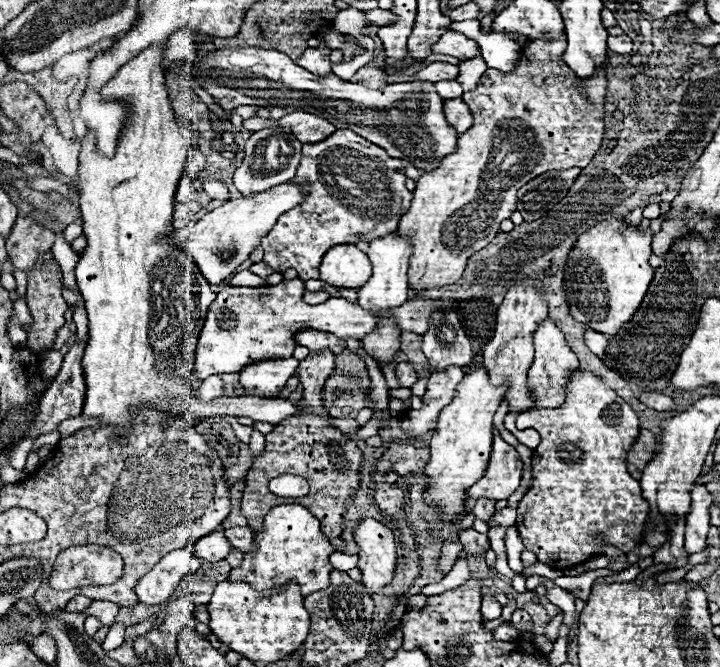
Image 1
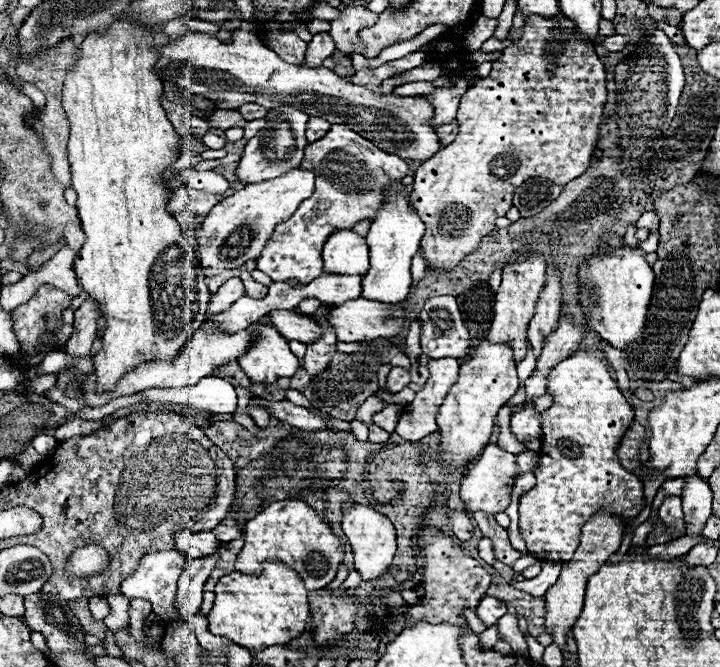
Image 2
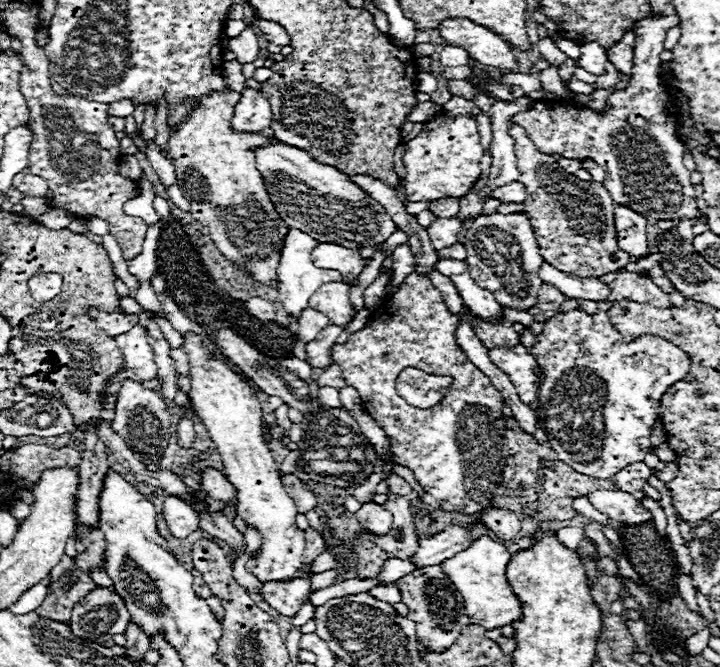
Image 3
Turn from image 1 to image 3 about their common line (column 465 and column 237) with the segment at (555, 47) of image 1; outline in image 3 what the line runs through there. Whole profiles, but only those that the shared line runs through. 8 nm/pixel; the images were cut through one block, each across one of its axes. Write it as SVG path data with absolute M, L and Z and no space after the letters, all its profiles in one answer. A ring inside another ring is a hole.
M234 90L202 96L190 120L170 136L166 158L176 166L176 178L184 198L190 202L192 218L208 228L218 252L246 272L250 280L272 286L278 282L276 268L288 226L270 202L250 150L252 146L264 144L268 136L260 132L230 132L232 112L238 100L240 94Z

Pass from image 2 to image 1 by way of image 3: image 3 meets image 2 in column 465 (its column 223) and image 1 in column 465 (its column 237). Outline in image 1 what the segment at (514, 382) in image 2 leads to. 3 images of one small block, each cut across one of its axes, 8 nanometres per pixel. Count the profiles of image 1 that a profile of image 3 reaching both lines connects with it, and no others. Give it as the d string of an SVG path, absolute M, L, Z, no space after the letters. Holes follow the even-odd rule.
M478 366L464 374L456 386L452 402L442 408L438 426L430 442L430 462L426 464L426 476L430 478L428 490L424 494L426 502L442 514L442 520L454 520L456 514L468 512L466 488L470 488L486 470L490 448L492 448L492 430L494 414L506 394L506 384L490 384L488 372L484 366Z

